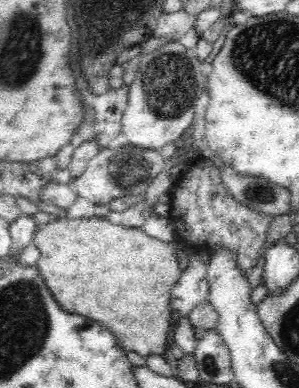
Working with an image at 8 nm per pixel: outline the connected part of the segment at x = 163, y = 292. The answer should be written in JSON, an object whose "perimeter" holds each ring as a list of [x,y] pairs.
{"perimeter":[[[63,215],[35,228],[32,242],[40,251],[36,268],[45,277],[49,293],[57,297],[61,309],[101,321],[113,329],[115,340],[125,351],[131,350],[147,358],[147,355],[163,355],[166,349],[167,331],[171,323],[172,306],[169,297],[173,285],[182,270],[175,259],[174,246],[170,241],[151,237],[141,227],[130,228],[123,223],[113,224],[106,217],[68,219]]]}

